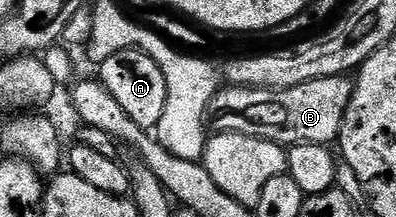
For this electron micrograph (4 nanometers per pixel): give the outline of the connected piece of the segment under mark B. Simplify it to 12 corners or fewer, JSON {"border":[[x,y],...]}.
{"border":[[355,81],[219,87],[218,132],[333,145]]}

